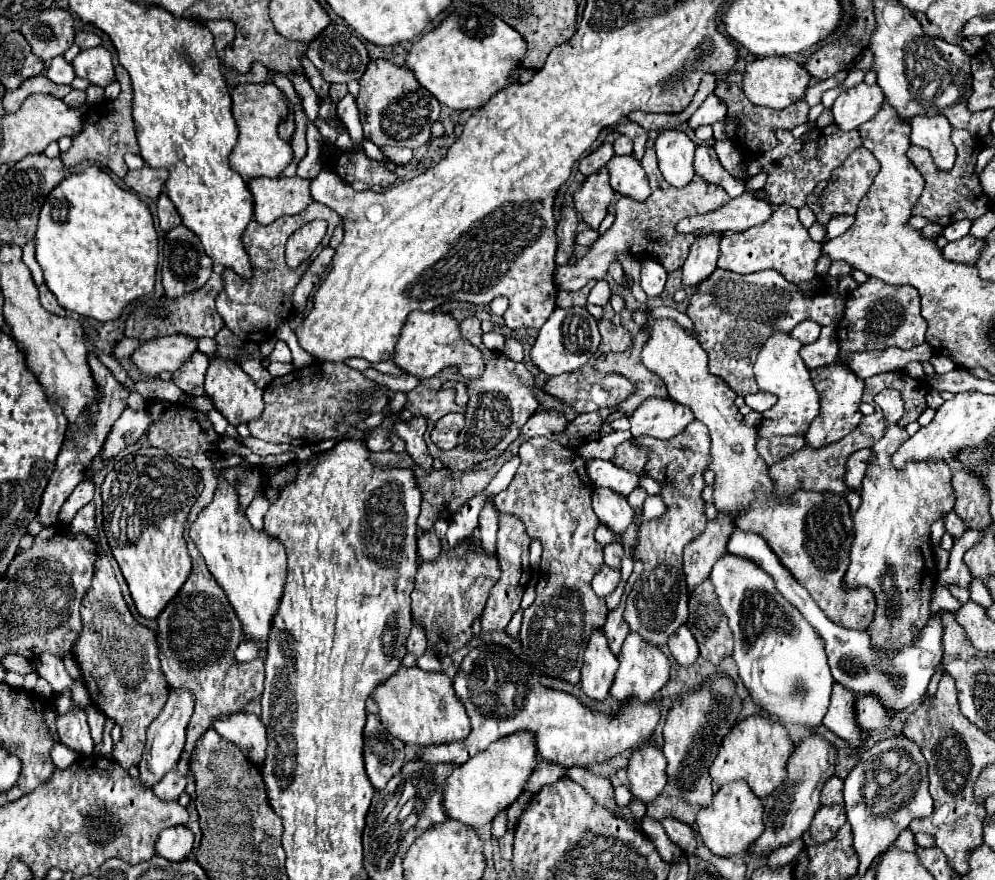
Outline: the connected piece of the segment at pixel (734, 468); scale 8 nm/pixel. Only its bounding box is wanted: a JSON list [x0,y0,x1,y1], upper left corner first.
[641,319,875,629]

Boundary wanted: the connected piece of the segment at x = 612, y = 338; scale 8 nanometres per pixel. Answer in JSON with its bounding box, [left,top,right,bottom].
[597,319,631,355]

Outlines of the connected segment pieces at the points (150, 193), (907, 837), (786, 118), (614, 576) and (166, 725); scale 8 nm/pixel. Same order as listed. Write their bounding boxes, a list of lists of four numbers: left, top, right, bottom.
[[123,165,169,199],[893,829,917,851],[713,81,809,153],[591,565,619,597],[139,687,195,787]]

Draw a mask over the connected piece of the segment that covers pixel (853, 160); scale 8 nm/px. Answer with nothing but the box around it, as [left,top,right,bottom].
[807,147,875,225]

